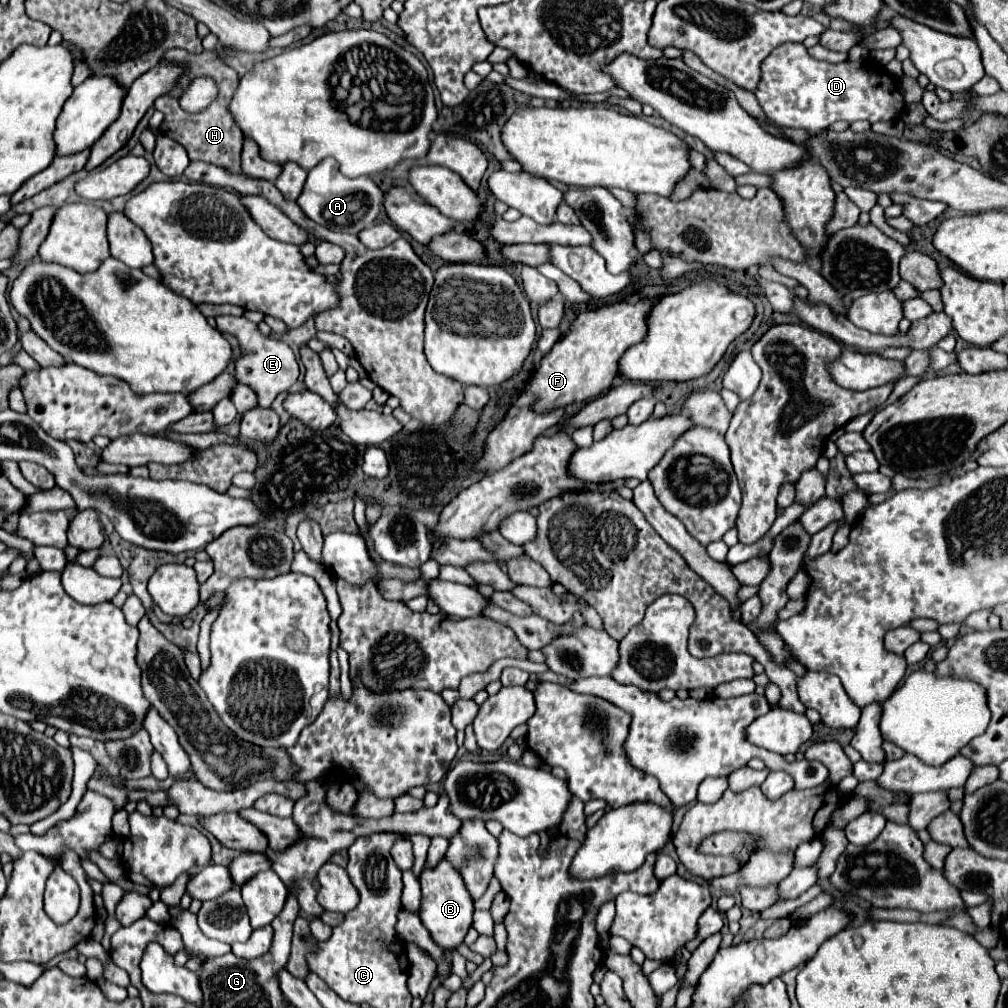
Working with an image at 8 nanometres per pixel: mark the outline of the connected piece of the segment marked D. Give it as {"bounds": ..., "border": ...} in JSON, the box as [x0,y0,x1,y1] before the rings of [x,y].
{"bounds":[755,43,905,133],"border":[[[785,43],[779,45],[761,65],[761,81],[759,87],[755,91],[757,101],[761,103],[765,115],[769,119],[773,119],[777,125],[783,127],[795,127],[795,129],[805,129],[809,133],[817,133],[819,129],[827,129],[829,125],[833,125],[839,119],[845,119],[849,123],[865,119],[865,121],[891,121],[895,117],[899,117],[905,109],[903,97],[899,93],[899,83],[895,77],[891,75],[869,75],[863,71],[861,63],[851,63],[851,61],[843,61],[843,63],[827,63],[827,61],[817,61],[813,59],[807,49],[801,43]]]}

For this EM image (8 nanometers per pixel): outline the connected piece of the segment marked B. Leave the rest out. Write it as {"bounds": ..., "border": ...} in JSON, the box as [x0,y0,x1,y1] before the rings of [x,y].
{"bounds":[419,859,473,949],"border":[[[443,859],[435,869],[427,869],[419,875],[421,883],[421,909],[419,919],[433,937],[435,945],[441,949],[455,949],[463,943],[463,937],[467,935],[467,929],[471,925],[473,915],[473,899],[469,897],[463,879],[457,875],[457,871],[451,867],[447,859]]]}

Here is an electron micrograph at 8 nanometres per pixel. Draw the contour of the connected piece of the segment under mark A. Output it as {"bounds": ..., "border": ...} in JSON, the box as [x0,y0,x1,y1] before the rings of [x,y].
{"bounds":[297,157,385,235],"border":[[[327,157],[309,171],[305,189],[301,191],[301,197],[297,199],[297,203],[311,221],[333,231],[357,235],[359,231],[375,223],[377,215],[383,209],[383,195],[385,193],[369,177],[355,177],[355,179],[345,177],[339,171],[337,161],[333,157]]]}

